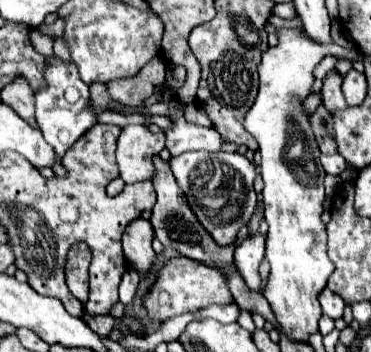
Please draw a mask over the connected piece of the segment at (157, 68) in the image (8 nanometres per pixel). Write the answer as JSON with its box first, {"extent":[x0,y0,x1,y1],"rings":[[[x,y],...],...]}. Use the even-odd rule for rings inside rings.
{"extent":[106,57,167,107],"rings":[[[155,57],[142,68],[136,77],[106,83],[108,93],[120,105],[138,107],[144,99],[163,86],[167,66],[167,62],[162,57]]]}

